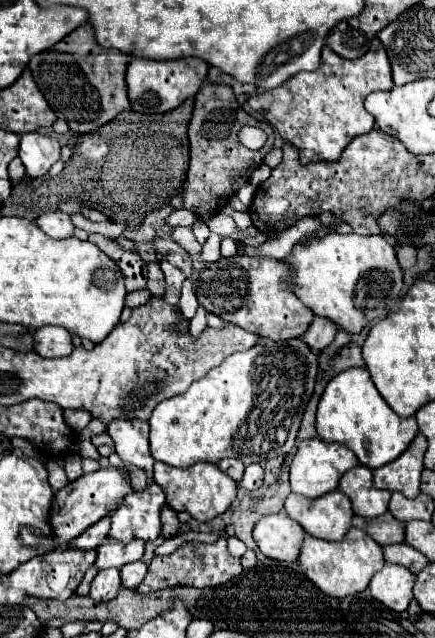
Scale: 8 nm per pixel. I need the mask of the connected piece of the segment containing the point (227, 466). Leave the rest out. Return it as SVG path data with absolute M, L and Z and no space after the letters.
M235 458L221 460L217 466L219 466L219 470L221 470L221 472L229 474L229 476L231 476L235 482L239 482L239 480L241 480L241 476L243 476L243 470L245 470L243 462L239 462L239 460L235 460Z

